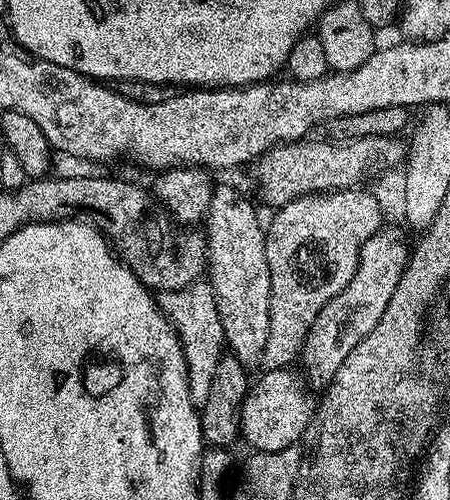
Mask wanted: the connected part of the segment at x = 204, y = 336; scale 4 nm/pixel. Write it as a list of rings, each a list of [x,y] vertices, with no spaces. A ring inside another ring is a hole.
[[[200,281],[180,291],[165,291],[157,299],[159,310],[171,321],[185,353],[187,362],[187,380],[189,393],[196,408],[203,408],[209,401],[209,387],[213,385],[213,375],[217,373],[217,365],[225,354],[223,322],[217,313],[215,292],[206,282]]]

